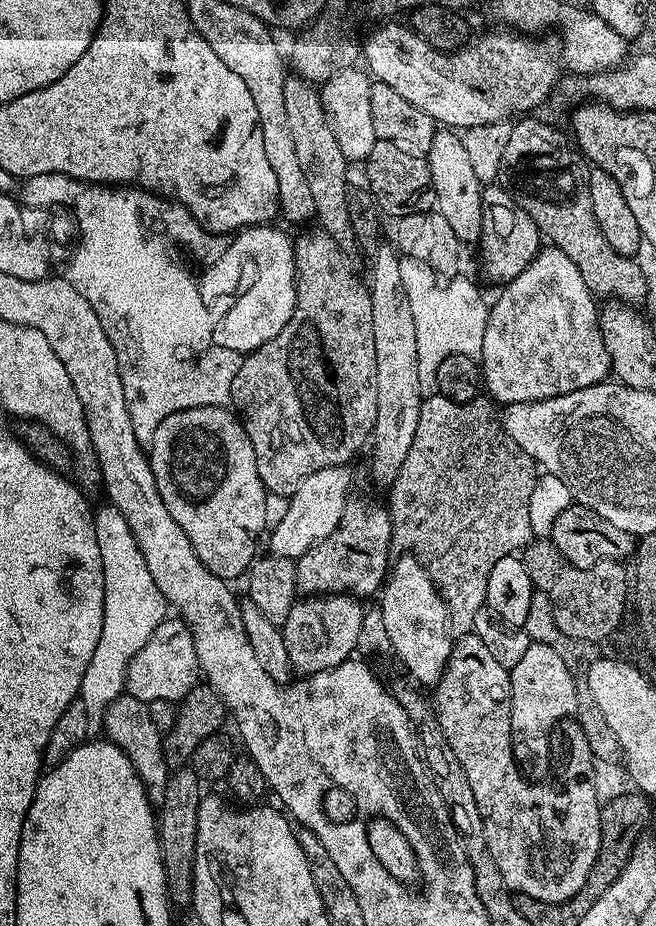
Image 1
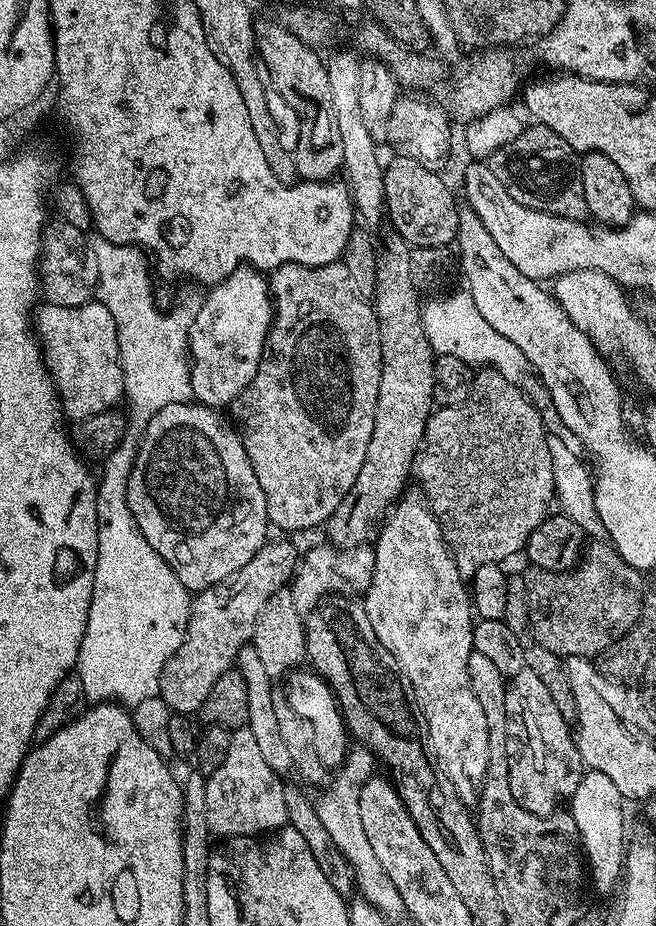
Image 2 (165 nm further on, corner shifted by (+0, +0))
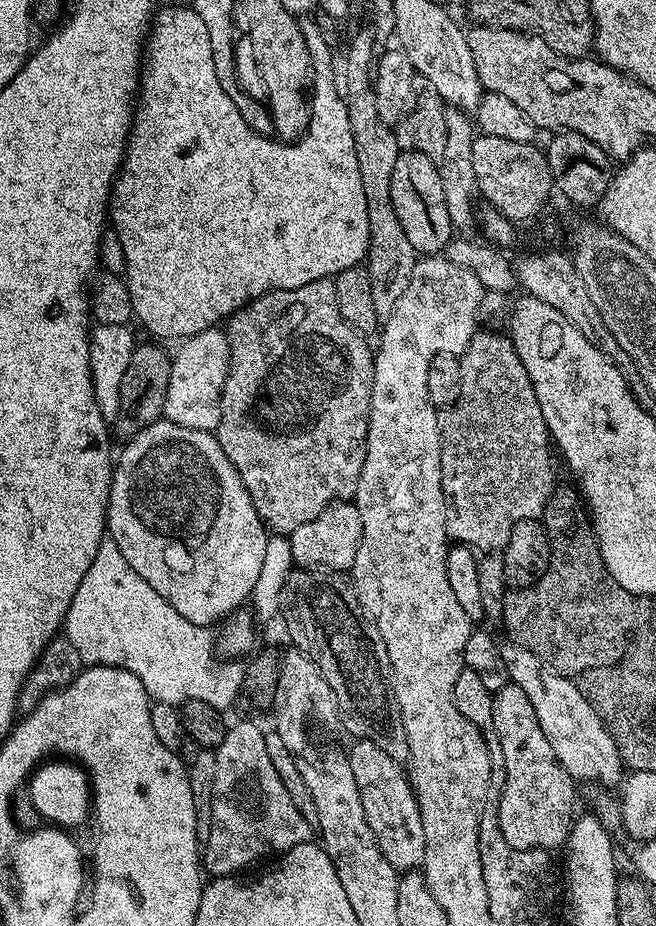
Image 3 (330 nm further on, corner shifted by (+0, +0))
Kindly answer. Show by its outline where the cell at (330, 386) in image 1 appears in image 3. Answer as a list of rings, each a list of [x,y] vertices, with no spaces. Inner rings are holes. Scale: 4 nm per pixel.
[[[331,279],[315,280],[306,286],[298,286],[294,290],[278,290],[267,292],[257,300],[245,304],[237,312],[232,313],[227,321],[228,338],[228,376],[224,379],[224,392],[220,395],[220,421],[214,429],[216,441],[222,446],[226,458],[238,470],[250,498],[254,502],[254,510],[258,510],[261,520],[269,533],[291,537],[298,526],[306,526],[306,522],[314,522],[318,514],[337,502],[348,502],[355,497],[358,478],[362,474],[364,461],[364,443],[368,433],[368,411],[370,410],[370,394],[372,393],[373,349],[363,335],[344,320],[336,304],[335,286]]]

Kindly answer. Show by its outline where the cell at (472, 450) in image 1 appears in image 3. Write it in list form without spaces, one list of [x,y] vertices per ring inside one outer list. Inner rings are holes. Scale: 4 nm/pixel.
[[[477,330],[472,335],[472,341],[465,346],[460,356],[462,366],[462,394],[458,394],[458,402],[454,402],[448,408],[439,409],[440,417],[440,481],[442,482],[442,494],[444,506],[448,509],[448,535],[453,541],[467,544],[473,550],[502,550],[512,536],[515,528],[521,527],[525,522],[532,522],[535,518],[543,517],[546,502],[554,491],[552,484],[552,456],[548,453],[550,437],[548,423],[544,420],[542,406],[536,397],[534,386],[530,382],[530,374],[526,374],[526,366],[522,366],[522,358],[518,358],[516,348],[507,335],[500,330]]]

